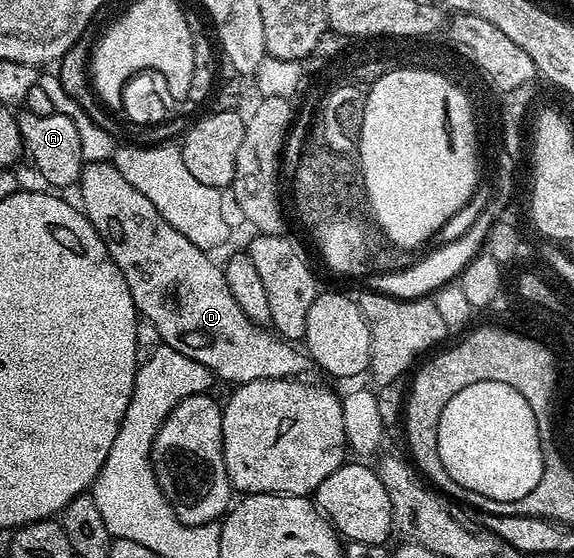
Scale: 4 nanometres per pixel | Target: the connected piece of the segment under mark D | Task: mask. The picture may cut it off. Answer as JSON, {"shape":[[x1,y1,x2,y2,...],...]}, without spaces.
{"shape":[[91,161,83,164,76,192,82,196,82,212,102,236,116,267,120,267,128,283,128,291,132,291,134,306,145,320,146,317,150,320,151,327,162,336,161,344,180,351,180,355,188,355,188,359,196,359,196,363,204,363,204,367,208,367,208,371,214,374,219,382,234,381,235,386,256,379,298,379,312,369,309,356,301,348,254,324,244,315,240,303,236,303,236,299,232,299,232,291,228,291,223,266,219,262,217,265,207,250,196,247,180,231,176,231,176,228,160,215,151,200,142,195,136,187,132,187,110,161]]}

